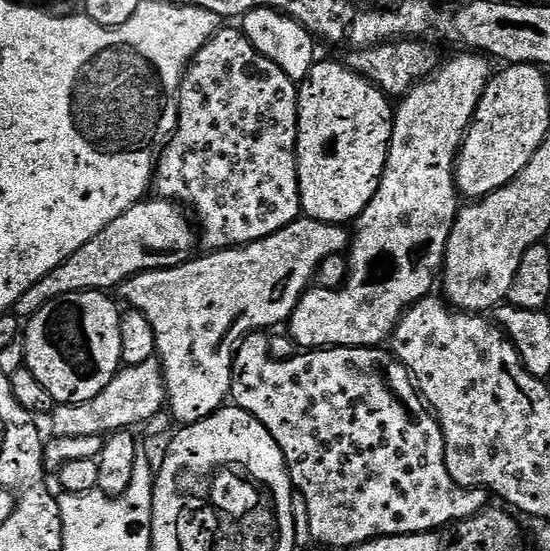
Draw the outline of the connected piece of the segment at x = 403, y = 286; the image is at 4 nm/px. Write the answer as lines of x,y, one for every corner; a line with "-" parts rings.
470,50
461,54
463,56
454,56
447,64
445,61
401,97
399,104
402,105
397,105
394,113
394,133
390,139
386,169
372,202
368,202
368,206
358,216
358,229
353,229
355,241
386,240
379,248
374,244
366,248
370,256
377,252
382,255
382,284
378,280
365,280
354,274
340,288
307,288
288,321
288,335
298,343
299,349
376,348
385,345
406,310
435,291
434,280
436,284
443,271
448,238
460,211
460,193
454,179
458,151
462,149
462,140
470,130
470,121
484,94
486,82
492,75
491,61
485,55

